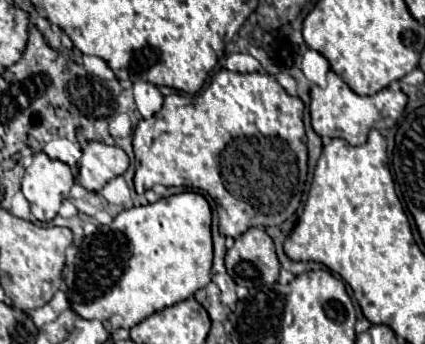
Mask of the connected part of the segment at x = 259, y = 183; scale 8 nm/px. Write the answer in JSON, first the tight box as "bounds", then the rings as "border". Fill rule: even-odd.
{"bounds":[134,70,308,238],"border":[[[218,70],[212,76],[212,84],[208,84],[206,90],[198,92],[198,94],[170,94],[164,98],[164,106],[158,114],[154,114],[150,120],[140,120],[136,130],[134,130],[134,154],[136,154],[136,174],[134,174],[134,186],[138,194],[144,194],[146,190],[150,190],[154,184],[162,184],[162,186],[186,186],[186,188],[194,188],[194,190],[206,190],[218,204],[218,208],[222,212],[218,212],[220,216],[220,234],[224,236],[232,236],[238,238],[240,234],[244,234],[244,230],[254,228],[254,226],[278,226],[284,220],[288,220],[302,202],[302,194],[304,194],[304,184],[306,184],[306,176],[308,176],[308,152],[306,152],[306,144],[304,144],[304,102],[298,96],[290,96],[286,94],[286,90],[278,84],[278,80],[272,74],[266,72],[252,72],[252,74],[240,74],[240,72],[230,72],[230,70]],[[268,140],[278,140],[280,146],[270,142],[270,148],[266,150]],[[226,182],[236,182],[236,186],[240,184],[242,188],[236,188],[236,194],[228,192],[224,186]]]}

